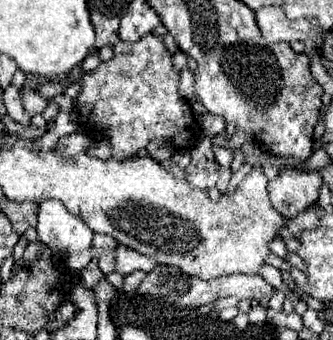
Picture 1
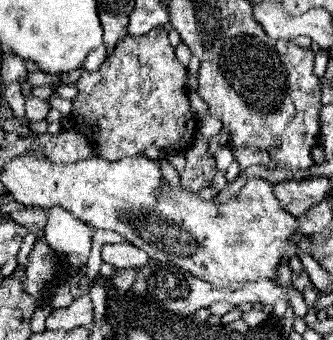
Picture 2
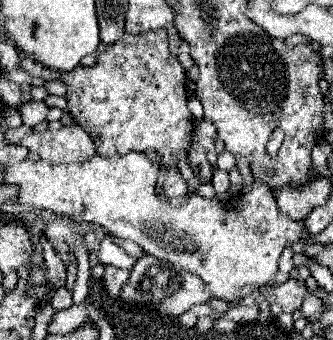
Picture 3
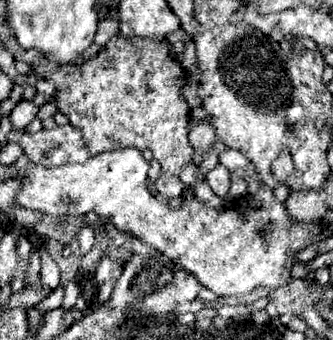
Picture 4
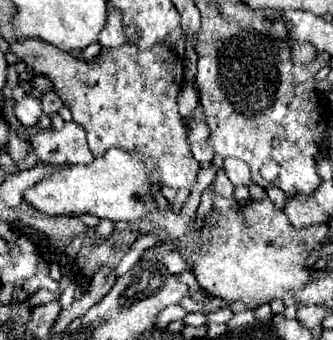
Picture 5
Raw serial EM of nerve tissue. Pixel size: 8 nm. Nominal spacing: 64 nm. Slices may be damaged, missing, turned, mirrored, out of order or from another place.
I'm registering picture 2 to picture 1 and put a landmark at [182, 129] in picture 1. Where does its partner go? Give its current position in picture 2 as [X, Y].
[178, 125]

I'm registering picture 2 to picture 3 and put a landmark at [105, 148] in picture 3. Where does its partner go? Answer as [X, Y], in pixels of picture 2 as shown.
[103, 151]

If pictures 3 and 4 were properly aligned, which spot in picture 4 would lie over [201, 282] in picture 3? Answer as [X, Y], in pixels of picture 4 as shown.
[202, 279]

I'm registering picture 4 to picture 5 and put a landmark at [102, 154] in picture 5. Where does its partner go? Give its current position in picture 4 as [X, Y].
[97, 152]

